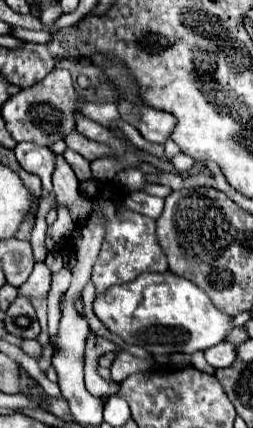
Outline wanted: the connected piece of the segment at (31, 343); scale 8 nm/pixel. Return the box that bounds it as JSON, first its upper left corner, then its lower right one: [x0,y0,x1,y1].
[21,340,42,359]

